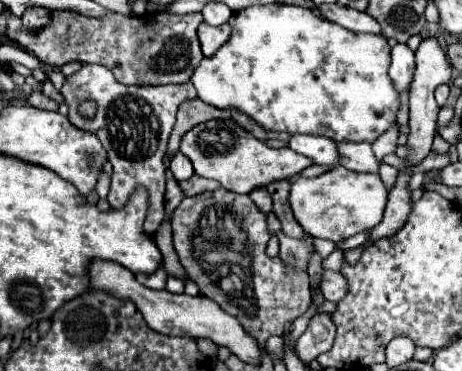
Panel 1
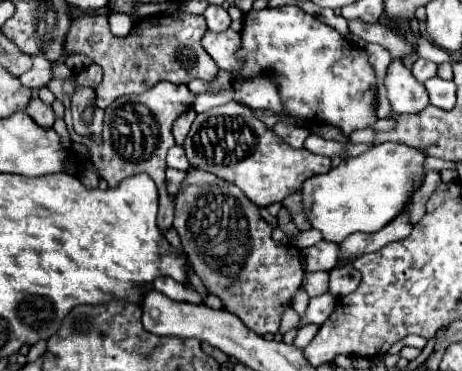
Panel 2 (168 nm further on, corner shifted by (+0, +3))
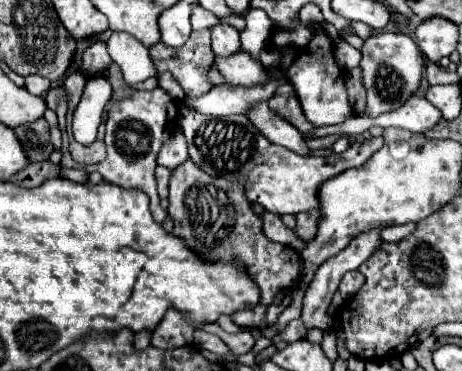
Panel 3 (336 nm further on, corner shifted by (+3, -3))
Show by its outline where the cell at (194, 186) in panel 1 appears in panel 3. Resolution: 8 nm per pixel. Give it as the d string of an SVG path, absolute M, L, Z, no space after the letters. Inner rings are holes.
M162 166L156 168L156 180L158 180L158 194L160 198L168 198L168 180L170 180L170 172Z

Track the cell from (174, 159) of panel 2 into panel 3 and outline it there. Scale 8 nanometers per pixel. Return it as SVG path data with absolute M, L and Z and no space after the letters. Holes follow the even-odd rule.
M178 130L172 138L168 138L164 142L164 148L158 154L158 164L164 166L164 168L168 168L168 170L176 170L186 160L188 160L186 140L184 140L184 134Z

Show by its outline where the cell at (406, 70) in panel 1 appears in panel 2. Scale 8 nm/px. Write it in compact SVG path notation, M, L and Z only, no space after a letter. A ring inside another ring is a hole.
M391 62L385 76L385 88L393 114L419 114L429 106L425 86L415 80L403 62Z

